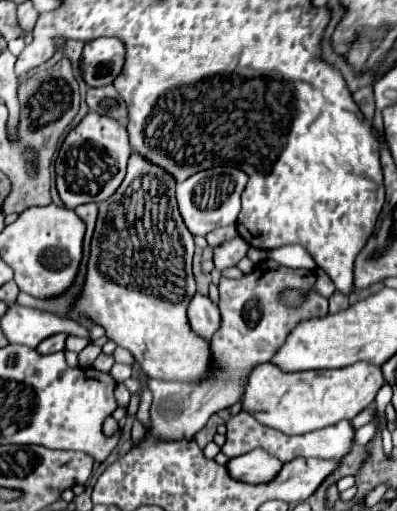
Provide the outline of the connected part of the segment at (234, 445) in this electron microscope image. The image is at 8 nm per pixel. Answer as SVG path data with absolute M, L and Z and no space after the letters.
M246 410L238 412L234 418L230 418L226 422L226 428L228 428L228 434L226 434L226 444L222 446L222 452L228 456L228 458L236 458L236 456L242 456L254 448L264 448L268 450L272 456L276 456L278 460L282 462L290 462L298 456L304 456L304 458L342 458L350 452L352 444L354 444L354 426L350 424L350 420L342 420L334 426L326 426L322 430L314 430L314 432L308 432L308 434L300 434L300 436L286 436L282 434L280 430L274 430L274 428L268 428L268 426L262 426L252 414L248 414Z

